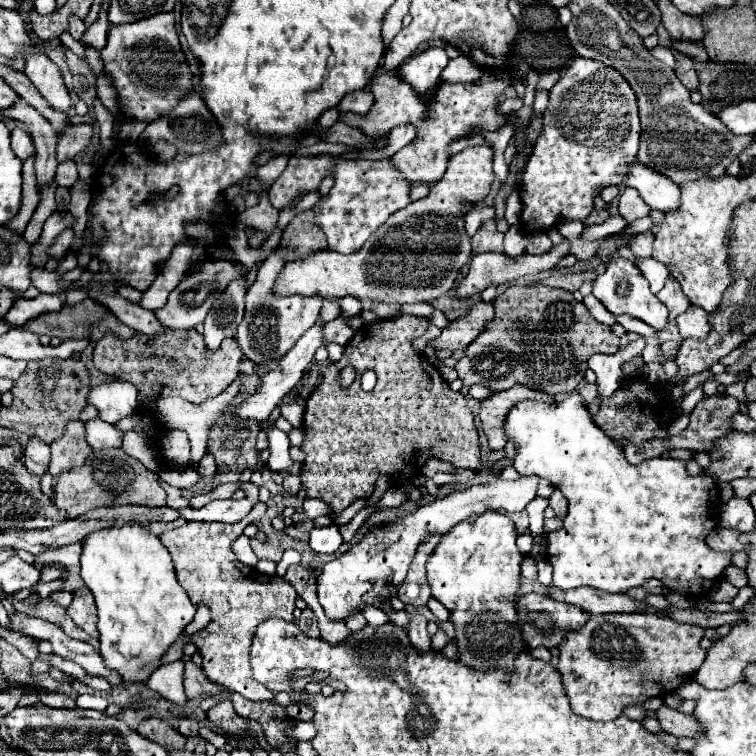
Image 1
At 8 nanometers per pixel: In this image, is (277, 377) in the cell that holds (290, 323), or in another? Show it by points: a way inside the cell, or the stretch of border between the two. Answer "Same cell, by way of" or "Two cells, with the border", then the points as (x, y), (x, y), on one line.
Two cells, with the border (270, 366), (280, 361), (294, 347), (294, 344), (320, 320)

